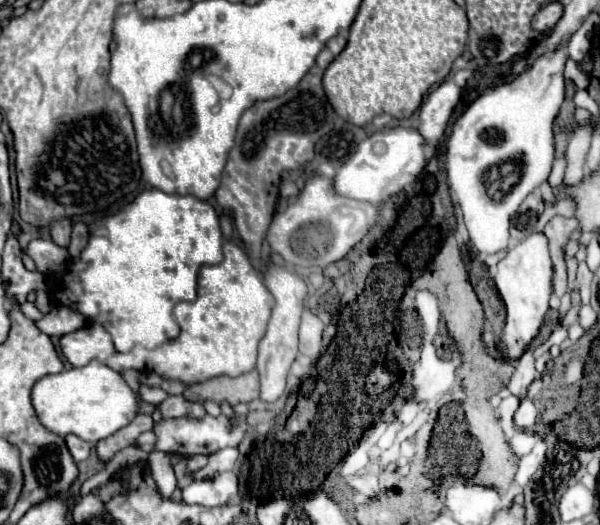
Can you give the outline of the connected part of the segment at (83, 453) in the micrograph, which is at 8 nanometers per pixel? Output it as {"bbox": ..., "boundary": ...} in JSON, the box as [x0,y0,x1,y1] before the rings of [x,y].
{"bbox":[65,435,91,461],"boundary":[[[67,435],[65,437],[65,443],[67,443],[67,449],[71,453],[71,457],[75,461],[85,461],[89,457],[89,451],[91,451],[91,445],[83,439],[79,439],[77,435]]]}

